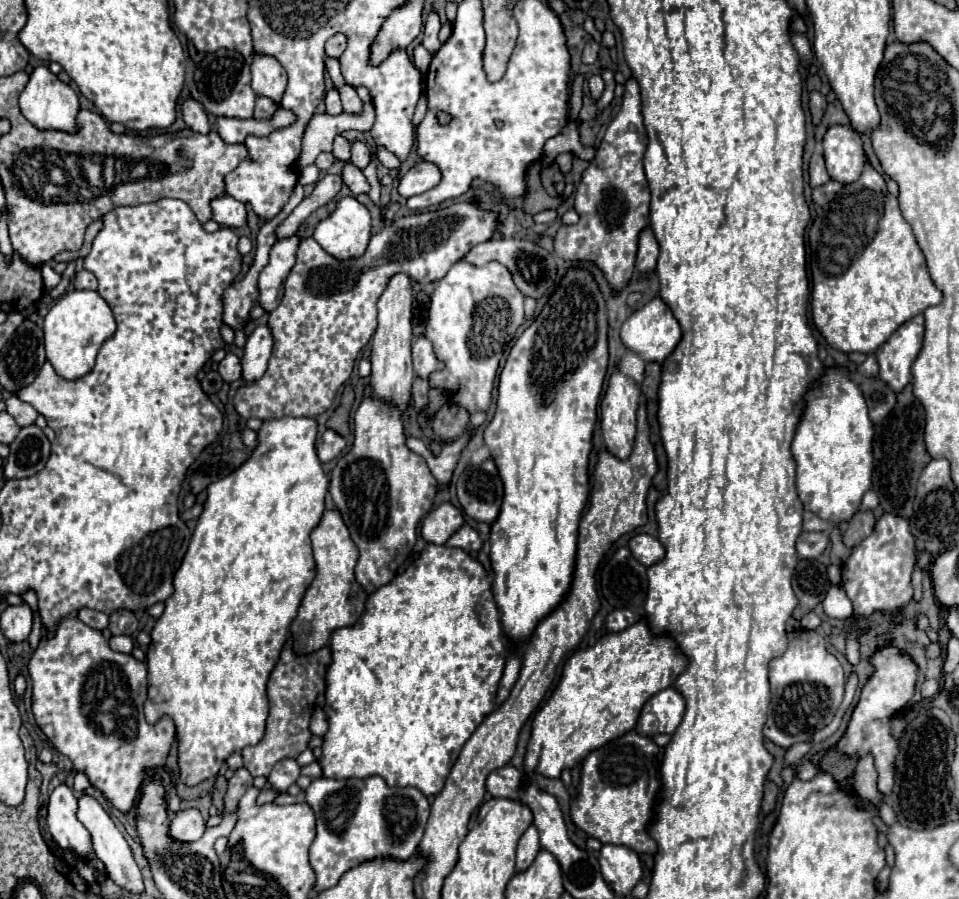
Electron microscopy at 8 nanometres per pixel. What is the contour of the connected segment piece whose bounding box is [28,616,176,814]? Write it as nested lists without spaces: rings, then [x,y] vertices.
[[[70,616],[60,620],[54,636],[42,638],[34,650],[28,672],[32,678],[32,712],[40,730],[48,740],[68,756],[74,764],[74,770],[88,774],[90,784],[104,792],[110,804],[128,814],[136,808],[140,790],[148,776],[166,764],[170,744],[176,738],[176,728],[170,718],[162,718],[158,724],[148,724],[144,718],[144,700],[146,700],[146,666],[136,660],[132,654],[114,652],[108,646],[104,634],[78,618]]]

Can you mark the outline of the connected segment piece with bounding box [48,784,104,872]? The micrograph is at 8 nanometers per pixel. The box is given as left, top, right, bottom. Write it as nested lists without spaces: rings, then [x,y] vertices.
[[[60,784],[50,794],[48,830],[60,848],[72,848],[76,854],[88,858],[90,866],[96,866],[100,872],[104,872],[102,862],[96,860],[92,852],[88,830],[76,818],[76,796],[66,784]]]

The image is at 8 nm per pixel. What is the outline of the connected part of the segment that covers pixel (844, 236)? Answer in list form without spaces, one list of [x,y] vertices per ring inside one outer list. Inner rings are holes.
[[[868,164],[860,180],[854,184],[856,186],[846,186],[840,196],[822,210],[808,232],[812,320],[832,348],[842,352],[872,352],[884,344],[900,324],[922,314],[928,306],[940,304],[942,292],[934,286],[916,236],[910,224],[902,218],[896,196],[888,194],[882,176]]]

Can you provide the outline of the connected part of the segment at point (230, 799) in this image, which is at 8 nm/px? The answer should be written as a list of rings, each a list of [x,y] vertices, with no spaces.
[[[240,768],[234,772],[234,776],[228,780],[228,792],[226,792],[226,812],[234,810],[238,806],[238,800],[242,798],[242,794],[252,786],[254,776],[246,770]]]

